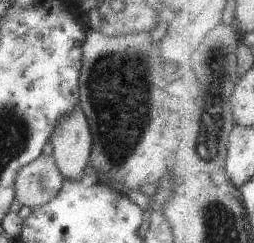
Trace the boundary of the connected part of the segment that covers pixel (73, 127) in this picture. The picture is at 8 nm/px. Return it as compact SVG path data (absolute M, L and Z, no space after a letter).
M79 103L71 114L65 114L59 120L48 141L61 176L80 180L90 155L91 135Z

